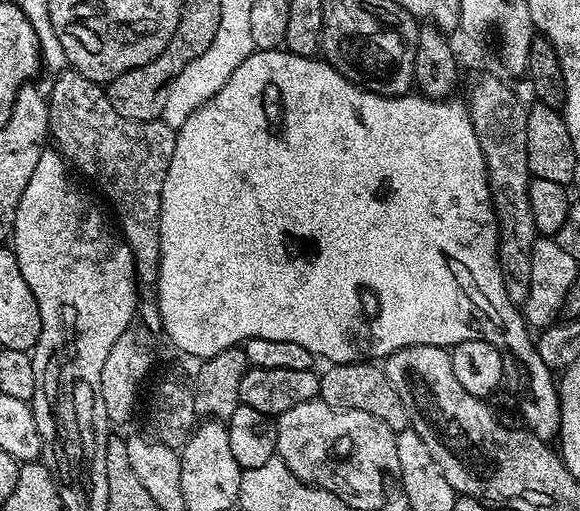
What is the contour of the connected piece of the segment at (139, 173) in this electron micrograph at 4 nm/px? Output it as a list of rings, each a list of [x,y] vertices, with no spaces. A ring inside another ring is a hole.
[[[72,68],[58,73],[52,82],[53,91],[47,94],[49,132],[52,141],[57,141],[56,149],[78,175],[86,174],[91,181],[97,182],[96,189],[107,202],[109,197],[108,205],[111,210],[113,205],[112,213],[119,233],[133,253],[138,279],[142,283],[156,283],[161,259],[159,208],[167,164],[171,160],[171,152],[175,152],[176,133],[160,120],[136,122],[119,116],[119,112],[111,108],[105,86],[87,80],[87,76]]]

